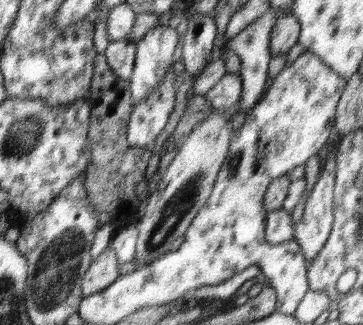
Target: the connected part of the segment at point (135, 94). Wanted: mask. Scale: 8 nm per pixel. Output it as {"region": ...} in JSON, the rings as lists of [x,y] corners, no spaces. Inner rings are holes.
{"region":[[[159,23],[153,27],[142,41],[139,41],[136,46],[135,65],[133,72],[129,77],[129,91],[128,94],[133,97],[134,106],[142,103],[143,99],[149,95],[150,91],[157,88],[157,85],[163,81],[168,68],[173,65],[172,59],[174,51],[178,47],[178,32],[173,25],[165,25]]]}

